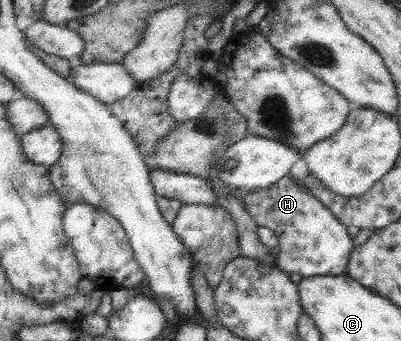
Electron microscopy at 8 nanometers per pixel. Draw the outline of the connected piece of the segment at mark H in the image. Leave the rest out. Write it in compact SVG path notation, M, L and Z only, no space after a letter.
M291 174L261 191L241 193L247 213L258 227L272 230L279 243L277 268L287 274L312 276L345 275L351 252L355 248L347 228L333 216L317 197L312 196Z

